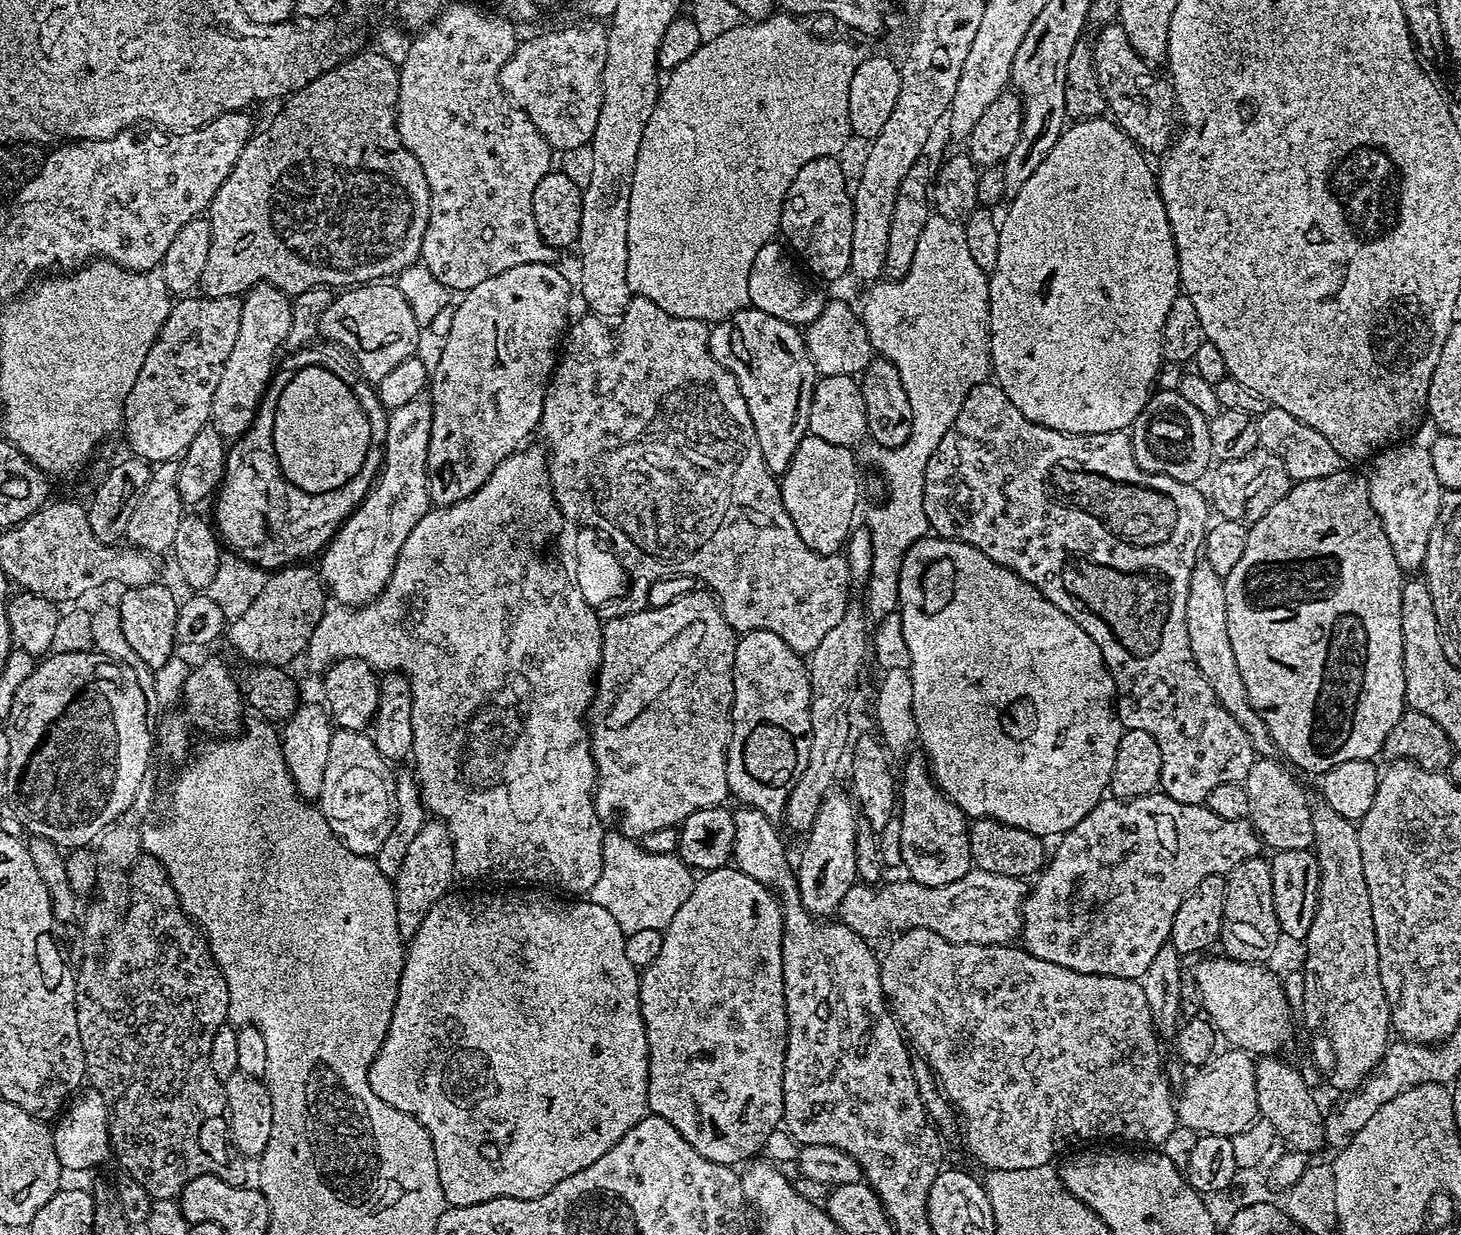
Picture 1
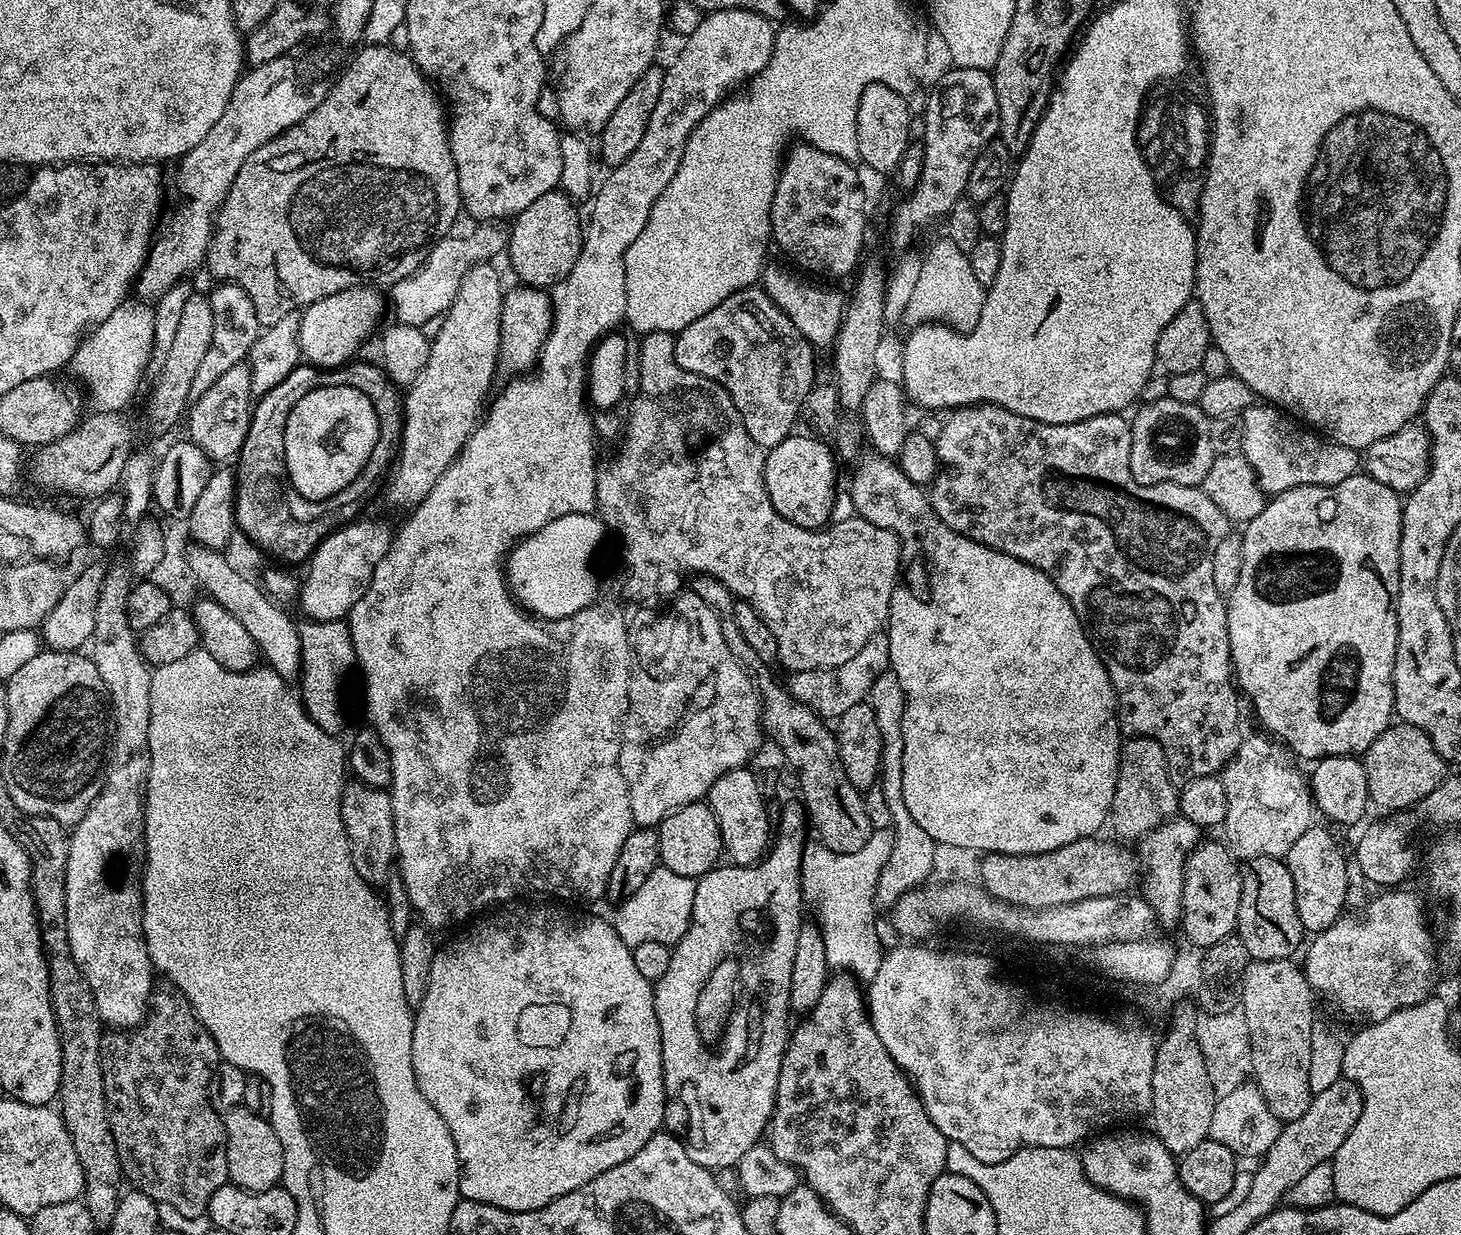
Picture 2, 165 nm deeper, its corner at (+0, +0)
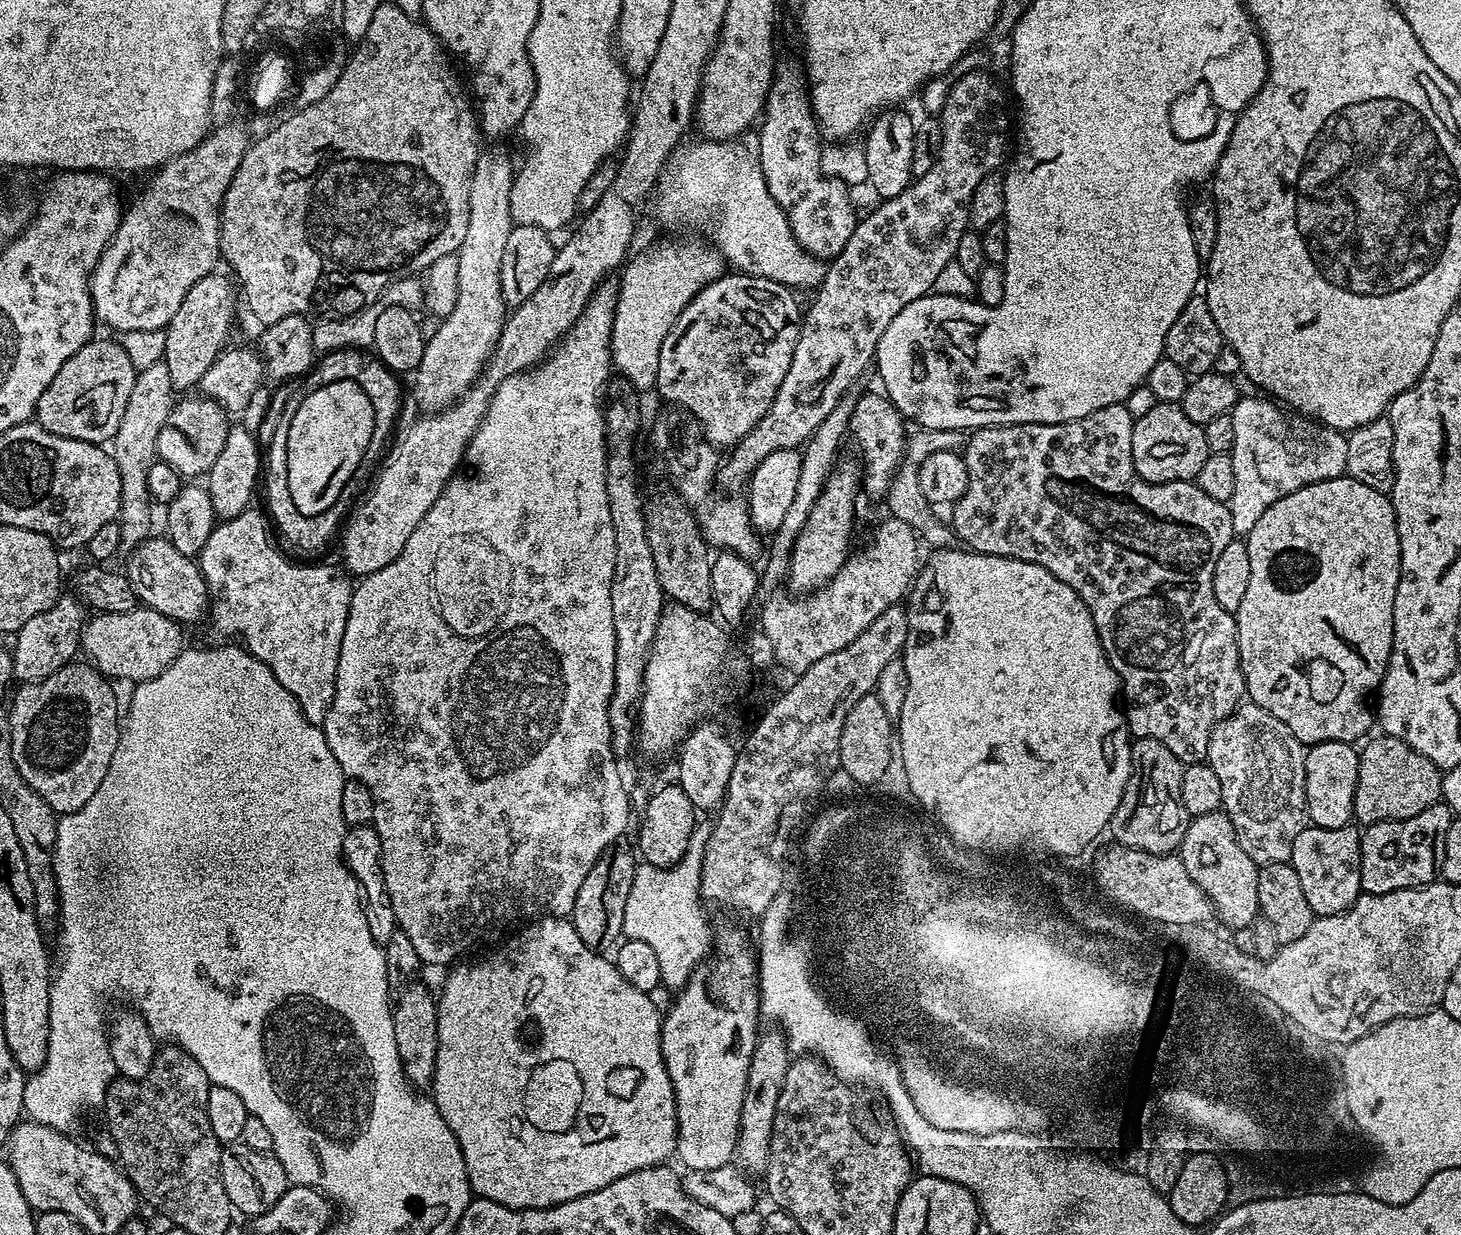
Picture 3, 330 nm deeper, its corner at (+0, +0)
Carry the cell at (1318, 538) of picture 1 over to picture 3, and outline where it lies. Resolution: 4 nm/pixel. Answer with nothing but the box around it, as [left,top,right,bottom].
[1234,474,1400,746]

